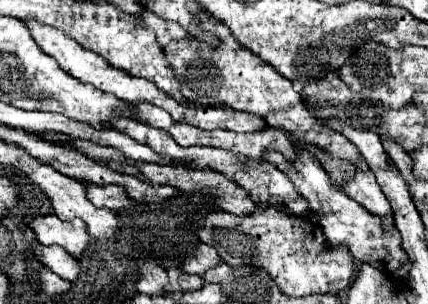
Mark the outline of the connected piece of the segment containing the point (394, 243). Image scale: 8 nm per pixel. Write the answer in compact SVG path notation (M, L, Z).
M265 151L265 161L275 165L281 173L285 173L289 177L289 181L295 185L295 189L299 191L299 195L307 201L309 211L315 211L321 215L319 227L325 235L325 239L333 245L347 245L347 249L351 251L351 255L367 265L377 267L383 273L395 273L405 261L407 261L407 253L401 247L401 235L397 229L393 231L385 231L383 229L383 221L375 215L371 215L363 205L359 205L357 201L353 201L351 197L343 195L343 191L339 187L333 185L333 181L327 177L325 169L319 165L319 161L315 161L315 155L309 151L297 153L297 161L295 163L287 163L283 159L283 155L273 153L273 151Z

